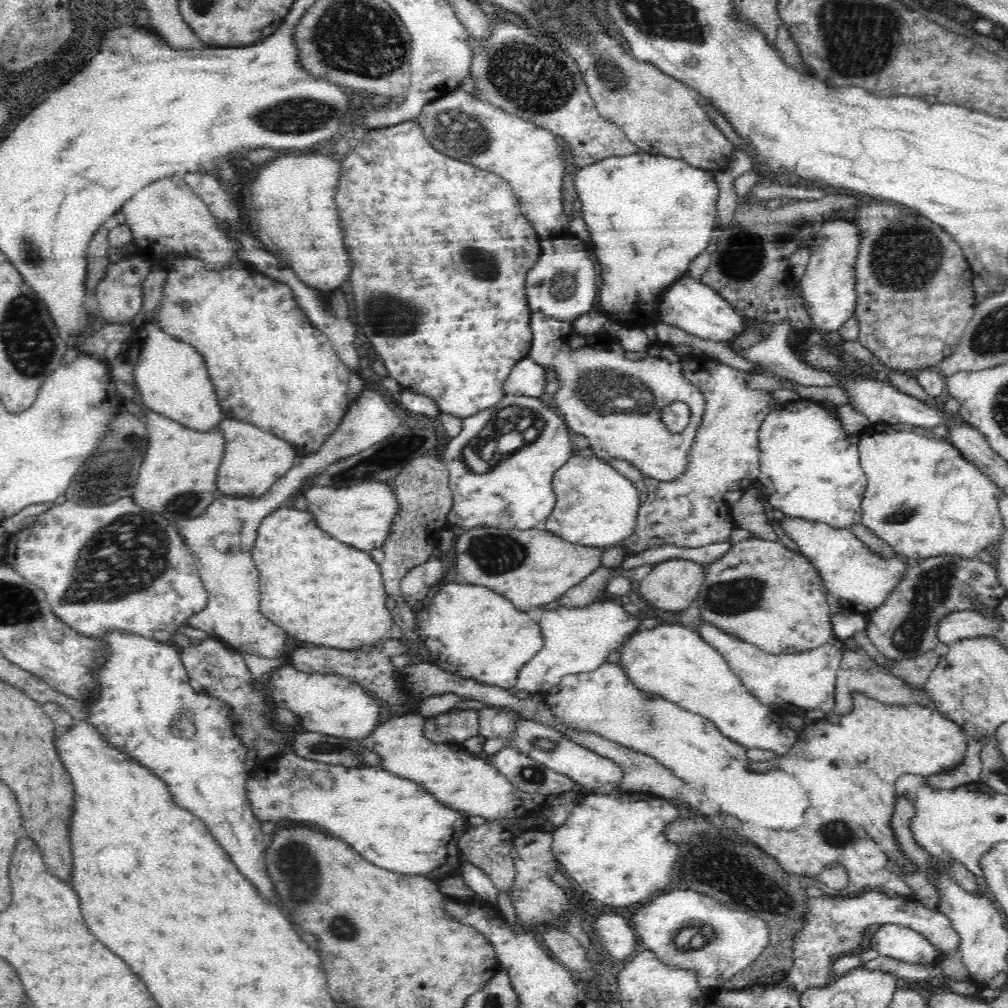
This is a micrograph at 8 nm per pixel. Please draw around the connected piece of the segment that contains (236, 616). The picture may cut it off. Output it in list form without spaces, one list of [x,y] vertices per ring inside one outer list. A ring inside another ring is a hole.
[[[363,390],[362,394],[353,402],[350,403],[348,412],[345,412],[342,422],[338,428],[322,443],[322,446],[313,453],[305,455],[296,455],[294,464],[288,472],[281,476],[262,496],[246,497],[242,495],[225,495],[218,493],[217,498],[212,504],[205,508],[204,512],[192,520],[181,520],[175,524],[177,532],[184,538],[186,546],[191,550],[195,563],[197,564],[199,575],[201,576],[203,585],[209,594],[209,599],[206,608],[202,612],[197,612],[187,622],[187,626],[198,628],[209,633],[209,636],[220,640],[227,644],[237,652],[247,652],[262,656],[262,658],[280,658],[284,654],[286,648],[286,632],[278,626],[274,626],[270,620],[266,620],[261,613],[260,608],[260,589],[258,588],[258,569],[253,561],[252,548],[257,538],[257,531],[260,523],[268,515],[275,510],[281,508],[282,504],[288,499],[293,499],[301,494],[307,487],[308,482],[316,474],[324,472],[330,464],[338,462],[338,459],[354,456],[374,446],[374,444],[382,442],[389,436],[394,434],[394,431],[400,426],[400,418],[392,412],[392,408],[388,406],[388,402],[384,400],[384,396],[376,390]]]

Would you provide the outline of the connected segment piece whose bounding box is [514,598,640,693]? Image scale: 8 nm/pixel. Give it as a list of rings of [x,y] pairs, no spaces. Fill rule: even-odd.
[[[607,598],[604,602],[594,602],[586,608],[559,606],[554,610],[544,611],[540,618],[544,646],[522,667],[514,687],[529,693],[543,693],[560,684],[566,675],[596,670],[639,624],[640,619],[636,614],[626,612],[617,599]]]

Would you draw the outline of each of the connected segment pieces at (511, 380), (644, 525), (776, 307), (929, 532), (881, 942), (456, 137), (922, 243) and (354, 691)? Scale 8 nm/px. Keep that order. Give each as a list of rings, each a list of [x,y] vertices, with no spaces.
[[[523,358],[504,380],[505,395],[545,398],[546,370],[530,358]]]
[[[687,354],[681,359],[684,378],[692,381],[704,396],[704,416],[696,430],[686,472],[668,482],[650,477],[643,481],[647,500],[639,508],[634,534],[620,542],[627,556],[658,545],[700,548],[729,541],[736,526],[727,514],[724,494],[729,490],[746,491],[757,484],[761,473],[757,433],[766,415],[772,411],[770,404],[775,400],[774,396],[768,391],[749,388],[748,378],[752,372],[728,366],[716,357],[701,354],[693,359]]]
[[[832,194],[832,196],[826,196],[826,198],[821,198],[820,200],[792,200],[789,204],[782,204],[773,211],[766,209],[765,202],[753,201],[750,198],[741,202],[734,211],[734,240],[726,242],[726,246],[740,248],[740,244],[742,244],[742,250],[715,250],[712,247],[711,264],[706,272],[702,274],[700,283],[714,289],[743,318],[757,319],[774,324],[788,320],[794,330],[800,330],[801,332],[814,330],[815,325],[812,318],[804,308],[800,298],[796,298],[791,292],[786,292],[786,290],[778,290],[778,288],[784,288],[786,279],[793,276],[789,261],[796,249],[800,246],[805,246],[808,241],[820,232],[828,215],[833,210],[854,208],[854,206],[858,206],[858,202],[864,202],[864,200],[856,200],[854,196]]]
[[[875,423],[862,429],[859,437],[861,467],[867,476],[867,487],[861,504],[861,523],[888,543],[908,561],[951,554],[964,560],[976,558],[982,550],[997,546],[1004,535],[998,502],[1007,494],[988,475],[966,460],[951,440],[933,435],[895,430],[888,423]]]
[[[882,924],[873,934],[871,948],[880,956],[912,964],[936,963],[941,957],[933,944],[919,932],[899,924]]]
[[[459,86],[425,104],[416,122],[436,150],[507,180],[522,206],[521,212],[541,240],[568,234],[570,222],[562,205],[562,182],[566,174],[564,150],[554,133],[508,114]]]
[[[870,204],[860,208],[860,212],[855,214],[852,223],[856,224],[860,231],[860,253],[855,267],[856,274],[856,295],[857,302],[855,306],[855,316],[859,321],[860,333],[858,340],[878,359],[884,366],[889,369],[894,368],[897,371],[912,370],[920,367],[936,367],[945,358],[942,355],[944,348],[949,346],[954,348],[955,344],[964,335],[966,324],[971,322],[972,314],[974,314],[977,302],[974,297],[972,270],[964,260],[964,254],[960,250],[960,246],[952,240],[950,234],[946,234],[940,226],[932,224],[930,220],[922,218],[922,216],[914,216],[908,214],[908,208],[900,208],[900,206],[886,206],[886,204]]]
[[[282,665],[278,670],[271,671],[270,684],[273,688],[270,702],[276,707],[292,710],[300,716],[297,729],[301,731],[363,741],[378,724],[379,701],[364,687],[346,676],[334,673],[308,674],[296,670],[292,665]]]

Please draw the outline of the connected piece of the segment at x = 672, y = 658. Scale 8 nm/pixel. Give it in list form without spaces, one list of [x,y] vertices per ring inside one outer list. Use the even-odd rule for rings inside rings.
[[[664,624],[632,635],[622,646],[618,663],[636,688],[648,695],[660,695],[684,710],[712,721],[723,736],[747,750],[770,750],[788,755],[798,741],[798,732],[791,730],[782,717],[760,702],[732,671],[728,661],[696,630],[678,624]]]

